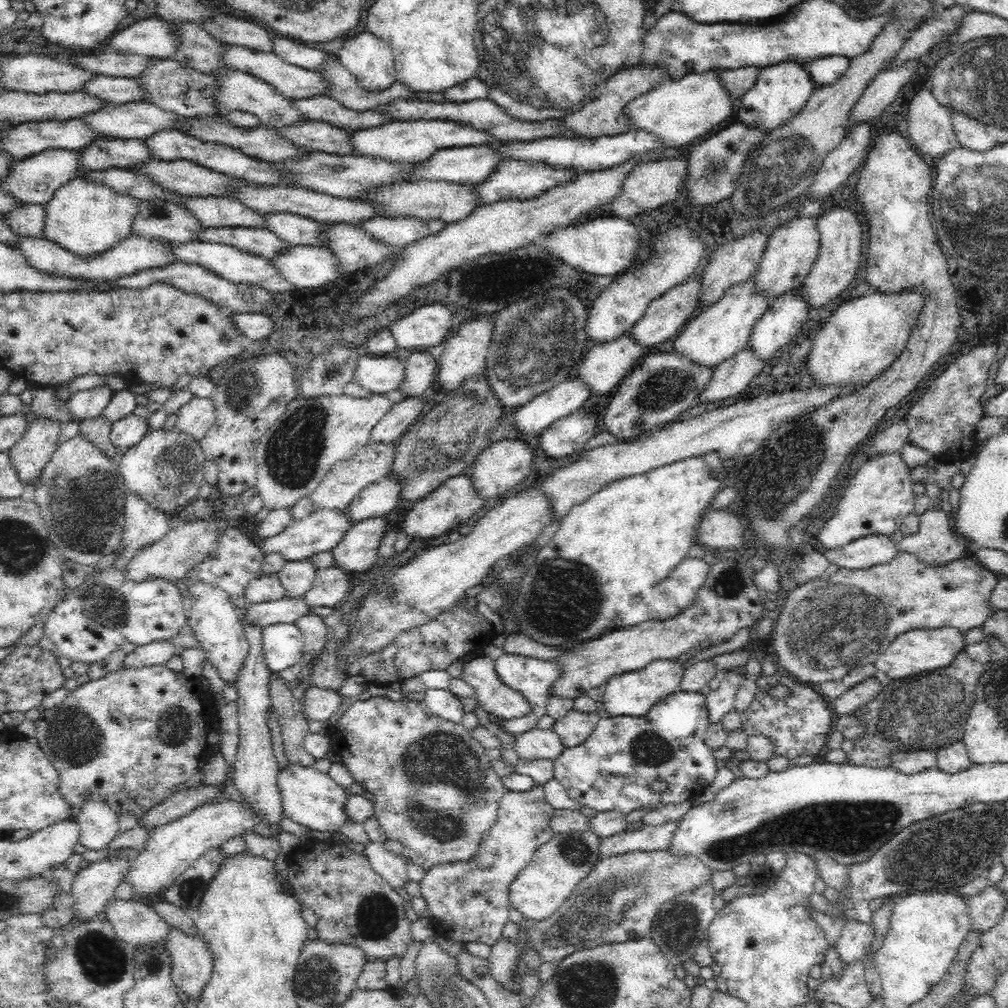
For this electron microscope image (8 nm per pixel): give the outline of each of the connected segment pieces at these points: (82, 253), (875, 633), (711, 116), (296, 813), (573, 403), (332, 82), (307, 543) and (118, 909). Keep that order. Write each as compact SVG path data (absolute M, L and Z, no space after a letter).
M73 178L66 185L60 186L57 193L46 204L44 209L44 239L56 243L78 257L93 257L100 253L110 250L121 240L128 238L130 235L130 226L133 224L136 216L137 199L130 195L120 195L105 184L93 183L93 180L83 178Z
M900 551L890 562L868 569L847 570L840 567L834 574L830 575L828 581L811 579L805 584L798 585L795 590L788 593L788 598L784 598L786 602L786 604L784 604L784 610L778 610L776 613L776 624L774 624L774 628L771 632L772 641L770 641L768 646L772 648L774 659L780 660L780 668L784 668L786 672L790 672L796 680L804 684L810 684L814 687L828 680L840 681L843 676L846 676L846 670L866 666L866 664L873 664L886 651L890 642L899 634L908 632L909 630L952 627L961 631L963 635L969 630L972 630L972 628L981 628L994 612L992 605L990 605L990 598L998 582L998 576L996 576L996 574L983 568L970 556L961 557L947 564L934 567L934 565L928 565L924 563L924 561L920 561L914 554Z
M717 71L702 74L688 74L678 82L665 80L654 86L646 94L638 95L625 107L625 115L632 120L631 128L655 134L666 147L695 144L698 139L710 132L711 127L720 126L723 121L731 120L736 114L736 101L729 97L721 84Z
M288 761L284 768L279 769L277 787L281 794L283 814L302 826L334 833L348 819L345 814L345 788L340 787L328 773L324 774L313 766L300 766Z
M573 375L519 407L513 418L516 430L522 434L541 433L555 420L582 409L591 395L590 387Z
M331 52L329 61L317 71L329 82L328 93L324 95L332 97L349 110L373 111L379 105L386 105L396 101L397 98L415 99L413 89L409 89L399 81L394 82L389 89L377 93L360 88L355 77L338 61L334 52Z
M316 509L303 520L292 522L280 534L263 539L260 551L263 555L280 554L286 561L310 559L320 552L332 551L354 524L356 524L356 521L352 521L352 517L348 516L345 510Z
M130 898L128 901L110 899L105 906L109 923L112 929L122 941L130 943L134 950L139 947L162 947L168 930L169 924L150 906L140 900Z

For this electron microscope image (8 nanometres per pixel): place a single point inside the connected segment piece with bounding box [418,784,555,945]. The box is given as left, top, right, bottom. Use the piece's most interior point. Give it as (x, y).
(469, 901)

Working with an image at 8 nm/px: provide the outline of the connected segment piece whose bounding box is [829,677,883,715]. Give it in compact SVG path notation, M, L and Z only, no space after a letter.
M870 677L829 701L834 713L844 715L852 710L860 710L867 702L872 702L882 689L883 686L874 677Z

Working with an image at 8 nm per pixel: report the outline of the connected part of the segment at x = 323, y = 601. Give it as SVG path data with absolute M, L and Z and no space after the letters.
M337 565L330 568L318 569L315 574L313 588L304 594L306 605L340 607L342 598L351 590L347 572L339 569Z

